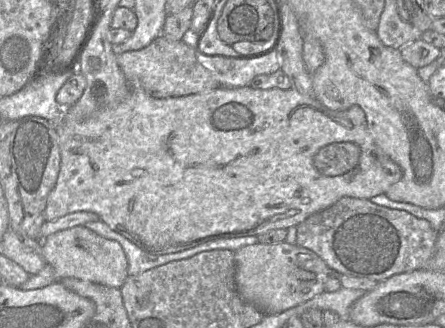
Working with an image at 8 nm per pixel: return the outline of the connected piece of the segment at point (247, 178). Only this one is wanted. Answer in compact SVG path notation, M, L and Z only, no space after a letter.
M249 85L241 88L228 88L220 86L208 92L172 98L153 98L146 94L143 89L134 88L125 101L121 102L115 107L101 111L82 122L66 123L65 121L60 119L59 122L56 123L56 131L60 147L61 163L56 184L47 197L47 203L44 210L45 220L52 221L74 212L92 212L97 214L100 218L100 221L107 224L113 231L124 236L129 241L140 247L142 250L152 254L173 254L189 248L193 248L208 241L213 241L215 239L259 236L271 230L288 229L292 226L299 225L309 216L332 206L342 197L371 199L374 196L385 194L390 186L398 182L402 177L402 170L400 166L396 164L393 160L391 160L390 157L385 154L382 149L379 148L374 142L372 136L368 131L365 113L362 108L360 108L358 105L353 105L344 111L333 111L322 105L321 102L319 102L314 96L303 95L293 88L287 90L279 88L264 90L254 89L251 88Z

